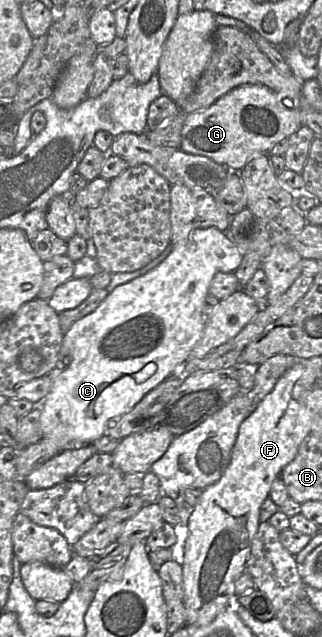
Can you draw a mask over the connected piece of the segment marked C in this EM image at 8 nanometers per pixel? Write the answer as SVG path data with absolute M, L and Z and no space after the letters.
M215 227L193 229L158 266L117 286L93 312L76 321L64 334L51 391L40 404L43 439L53 441L60 451L92 445L105 436L107 427L115 420L174 375L203 336L203 306L213 277L217 273L234 273L242 258L225 231Z

